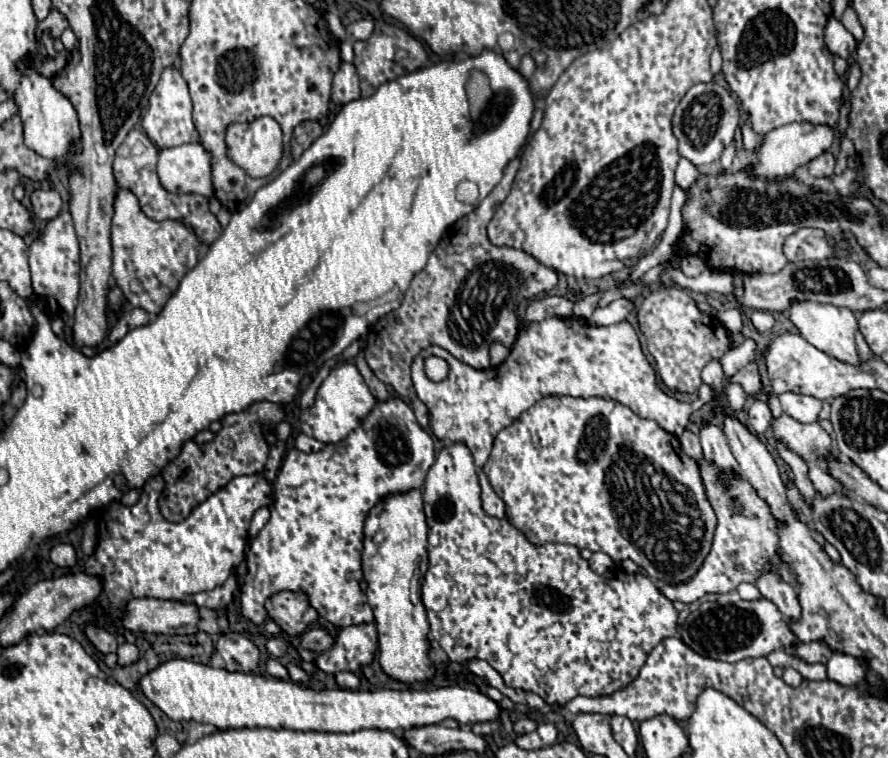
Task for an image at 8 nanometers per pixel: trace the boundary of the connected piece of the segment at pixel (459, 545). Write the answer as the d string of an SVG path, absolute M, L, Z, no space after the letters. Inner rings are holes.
M451 444L437 454L437 460L431 466L427 480L423 484L423 504L425 504L425 514L427 514L427 526L429 526L429 546L427 546L429 570L427 570L423 586L421 586L421 600L425 604L427 620L431 624L429 638L435 640L447 652L451 662L465 664L467 660L475 660L475 658L485 660L503 676L507 686L531 690L531 692L539 694L547 704L563 706L575 696L607 696L611 692L617 692L619 688L625 688L631 680L635 680L635 676L639 674L641 666L645 664L649 652L661 640L665 640L677 632L675 606L643 574L639 574L639 572L629 574L629 572L617 570L617 572L611 572L611 576L599 576L597 572L593 572L589 568L589 562L581 558L579 548L575 548L571 544L557 544L557 542L541 544L541 546L531 544L529 538L519 528L515 528L509 520L497 520L497 518L487 516L485 510L481 508L481 486L479 486L475 464L473 464L473 456L465 444Z

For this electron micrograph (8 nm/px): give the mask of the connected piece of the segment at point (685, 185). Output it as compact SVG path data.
M679 160L679 166L677 166L677 172L675 172L675 182L681 190L689 190L699 178L699 170L697 166L693 166L689 160Z

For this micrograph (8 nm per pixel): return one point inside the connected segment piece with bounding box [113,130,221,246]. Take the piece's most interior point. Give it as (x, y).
(135, 167)

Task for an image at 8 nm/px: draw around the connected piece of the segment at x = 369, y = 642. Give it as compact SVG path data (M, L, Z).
M373 622L343 626L337 630L333 648L319 654L313 664L327 674L335 674L341 670L357 672L359 668L369 666L375 660L377 644L379 636Z

